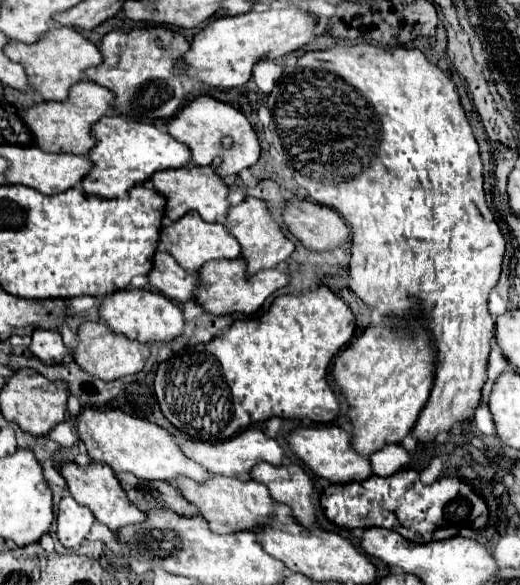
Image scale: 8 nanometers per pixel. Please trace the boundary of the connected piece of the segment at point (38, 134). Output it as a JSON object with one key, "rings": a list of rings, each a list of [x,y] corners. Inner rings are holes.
{"rings":[[[83,79],[77,85],[71,87],[69,99],[67,101],[45,101],[39,105],[33,105],[31,109],[25,111],[23,121],[27,123],[27,127],[31,129],[35,143],[49,151],[49,153],[75,153],[75,155],[87,155],[89,149],[95,147],[95,139],[93,139],[93,123],[97,123],[97,119],[113,113],[113,95],[109,89]]]}

